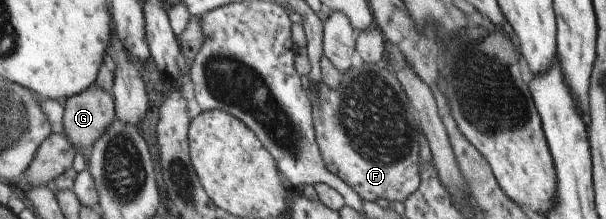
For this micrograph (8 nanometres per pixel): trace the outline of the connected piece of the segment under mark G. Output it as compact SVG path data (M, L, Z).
M94 84L66 99L62 114L63 135L75 149L91 146L113 123L114 116L112 94Z

